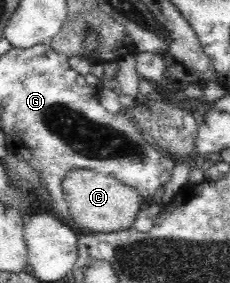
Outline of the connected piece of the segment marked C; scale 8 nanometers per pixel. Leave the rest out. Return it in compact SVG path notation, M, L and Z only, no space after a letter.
M91 169L69 171L62 180L64 202L73 222L79 228L89 228L91 233L119 232L131 228L141 210L142 197L115 177Z

